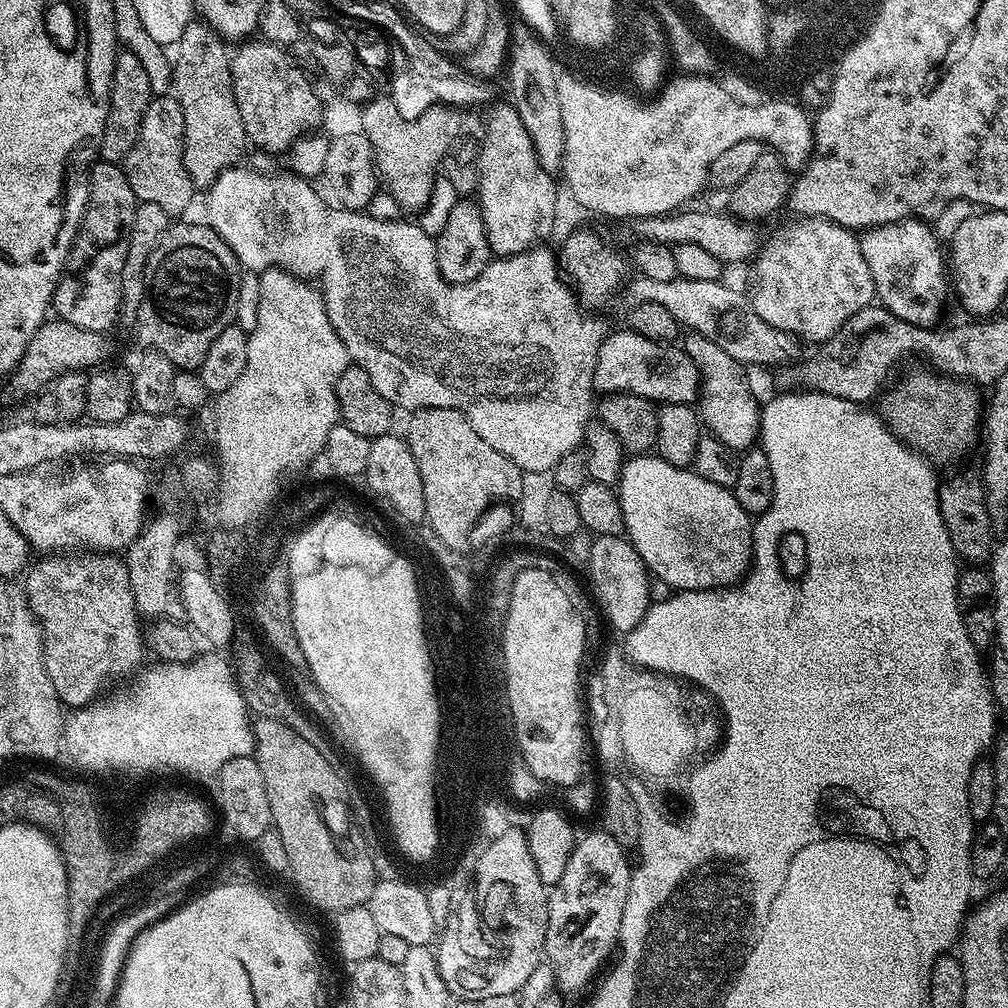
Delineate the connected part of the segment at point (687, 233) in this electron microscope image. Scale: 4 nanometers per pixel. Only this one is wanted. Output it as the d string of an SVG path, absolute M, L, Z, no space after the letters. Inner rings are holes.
M689 210L669 212L666 216L646 216L639 221L640 236L646 240L653 240L656 244L675 246L678 244L693 244L702 246L702 250L710 250L714 258L718 258L725 265L736 264L739 260L751 261L758 251L756 232L751 223L742 222L741 217L720 213L696 213ZM744 223L744 224L740 224Z

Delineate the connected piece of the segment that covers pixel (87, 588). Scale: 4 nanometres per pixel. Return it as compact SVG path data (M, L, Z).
M77 550L71 554L48 554L42 559L45 560L38 561L36 565L33 563L27 569L28 581L24 588L28 591L28 607L40 623L40 635L44 637L46 674L50 682L54 682L61 705L72 710L85 708L105 691L104 683L108 679L131 677L145 663L146 640L142 628L140 632L142 620L136 610L130 574L125 561L111 551Z

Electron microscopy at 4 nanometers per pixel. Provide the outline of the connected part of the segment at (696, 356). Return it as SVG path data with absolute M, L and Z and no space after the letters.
M689 331L683 337L684 352L696 363L700 372L700 391L698 393L698 415L701 425L711 435L722 441L728 449L747 450L757 443L760 435L761 401L756 401L752 384L748 381L745 365L730 358L722 346L710 342L702 334Z

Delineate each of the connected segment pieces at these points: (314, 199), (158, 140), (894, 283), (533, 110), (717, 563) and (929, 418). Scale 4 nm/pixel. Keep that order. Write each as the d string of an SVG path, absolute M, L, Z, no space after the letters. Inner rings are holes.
M237 166L222 170L216 181L206 189L208 201L204 208L208 211L206 223L213 228L219 236L234 250L241 269L263 274L269 270L291 270L309 281L315 282L320 295L324 298L326 314L338 334L338 338L346 346L348 358L351 363L358 365L366 374L370 374L370 382L374 382L374 390L382 394L389 404L397 409L408 408L453 408L458 410L482 434L485 442L490 442L498 454L506 454L520 467L521 472L551 473L553 466L562 458L562 454L570 454L584 439L584 428L587 427L590 417L594 412L594 389L592 379L594 378L594 366L596 355L600 349L602 331L596 320L587 320L585 309L582 307L575 291L570 287L569 281L562 275L558 263L558 256L548 246L533 246L525 252L519 252L513 256L502 256L489 260L486 270L478 274L465 284L451 284L442 278L436 261L435 239L421 228L419 223L412 224L408 218L397 218L395 220L379 220L378 217L369 214L364 210L349 210L339 206L333 206L327 199L323 200L305 177L297 176L291 171L283 170L277 176L267 176L264 172L255 172L252 168Z
M153 95L142 118L142 130L138 130L138 142L134 142L134 150L130 150L122 167L130 182L130 190L134 190L139 203L162 206L162 210L166 210L172 218L179 217L176 216L179 212L187 210L194 185L184 161L182 106L175 95Z
M909 218L893 224L869 228L859 237L862 258L870 266L879 303L898 318L930 328L944 312L944 299L950 296L950 280L946 275L946 252L933 232L933 225ZM945 276L945 277L944 277Z
M517 22L518 24L513 23L510 28L510 35L508 37L508 47L507 47L507 55L506 55L506 69L508 68L508 88L506 84L506 96L510 101L513 110L518 114L518 118L522 118L522 126L526 126L526 134L530 134L530 142L534 142L534 150L538 154L538 158L540 159L540 165L546 169L546 171L556 174L561 171L564 167L564 131L562 130L562 110L558 107L558 92L556 90L556 78L558 75L558 67L556 68L556 64L552 61L552 52L547 43L542 40L539 36L534 33L531 28L528 27L524 22Z
M636 454L623 461L623 468L618 479L618 495L622 506L624 531L626 539L638 550L642 562L648 567L653 577L668 582L670 587L678 592L693 592L694 590L710 590L711 588L730 588L740 583L748 574L748 569L754 557L754 541L752 539L753 517L742 506L738 506L738 498L733 494L731 487L723 488L708 478L700 477L691 467L679 468L666 462L661 456L655 454Z
M923 370L924 372L908 372L896 384L896 389L885 391L879 397L878 411L884 418L884 423L892 429L897 440L903 440L910 448L916 449L921 456L929 461L956 460L964 456L972 448L972 443L977 443L978 429L982 424L982 400L975 392L968 380L953 378L948 374L941 374L935 370Z

